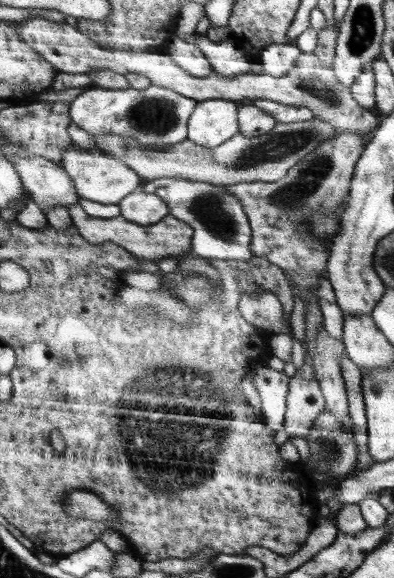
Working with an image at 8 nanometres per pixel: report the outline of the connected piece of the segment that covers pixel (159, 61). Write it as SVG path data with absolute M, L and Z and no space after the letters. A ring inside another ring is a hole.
M33 16L16 22L16 32L19 39L22 39L35 53L42 55L43 59L54 64L61 72L84 74L92 69L110 69L121 75L137 73L147 76L153 85L166 87L197 102L206 99L226 99L234 102L241 102L243 99L268 99L283 105L307 107L312 111L313 117L330 123L339 132L357 131L359 135L371 136L376 131L375 115L353 99L350 87L339 83L332 66L322 64L315 53L301 52L296 64L281 77L273 77L265 73L244 73L231 77L211 73L205 77L197 77L189 75L189 72L177 65L165 50L135 52L104 48L66 21L54 22Z

